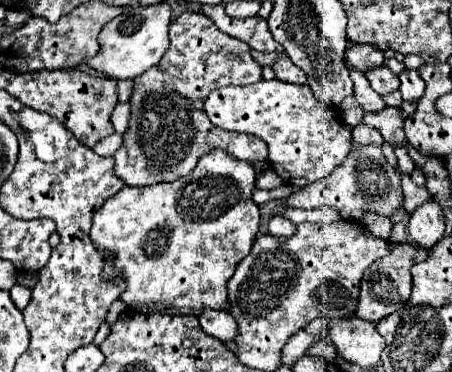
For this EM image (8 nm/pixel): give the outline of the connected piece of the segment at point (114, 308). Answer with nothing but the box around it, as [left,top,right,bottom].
[106,300,128,324]

